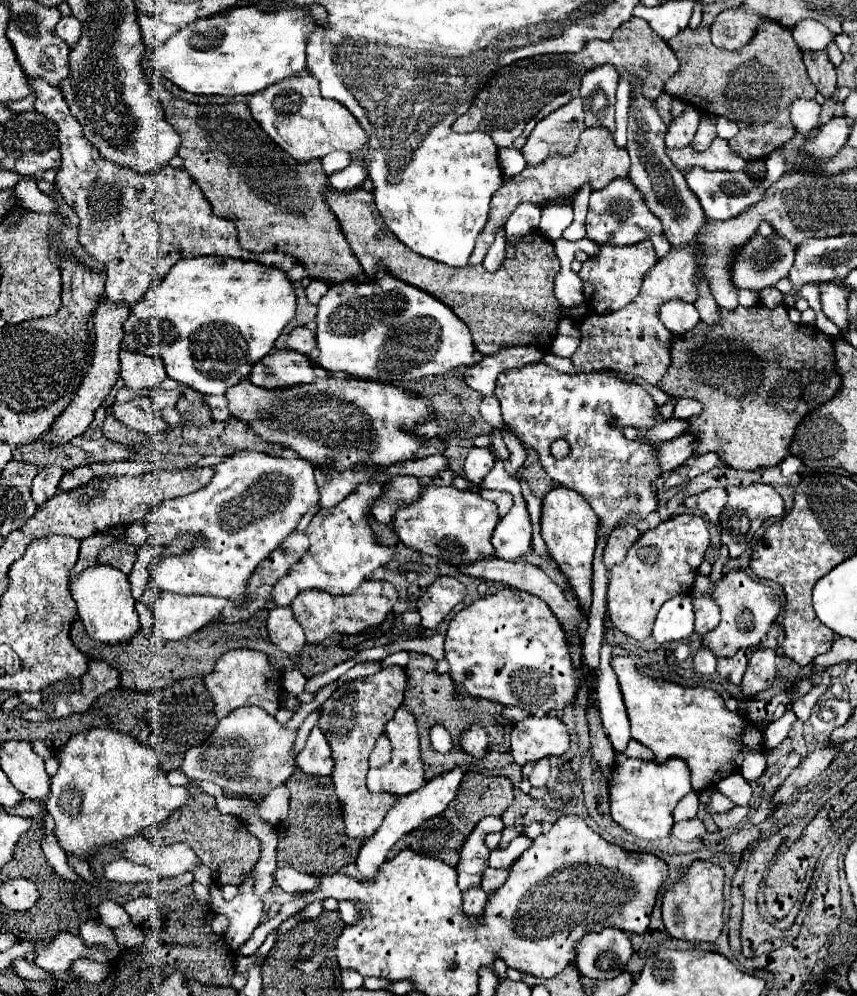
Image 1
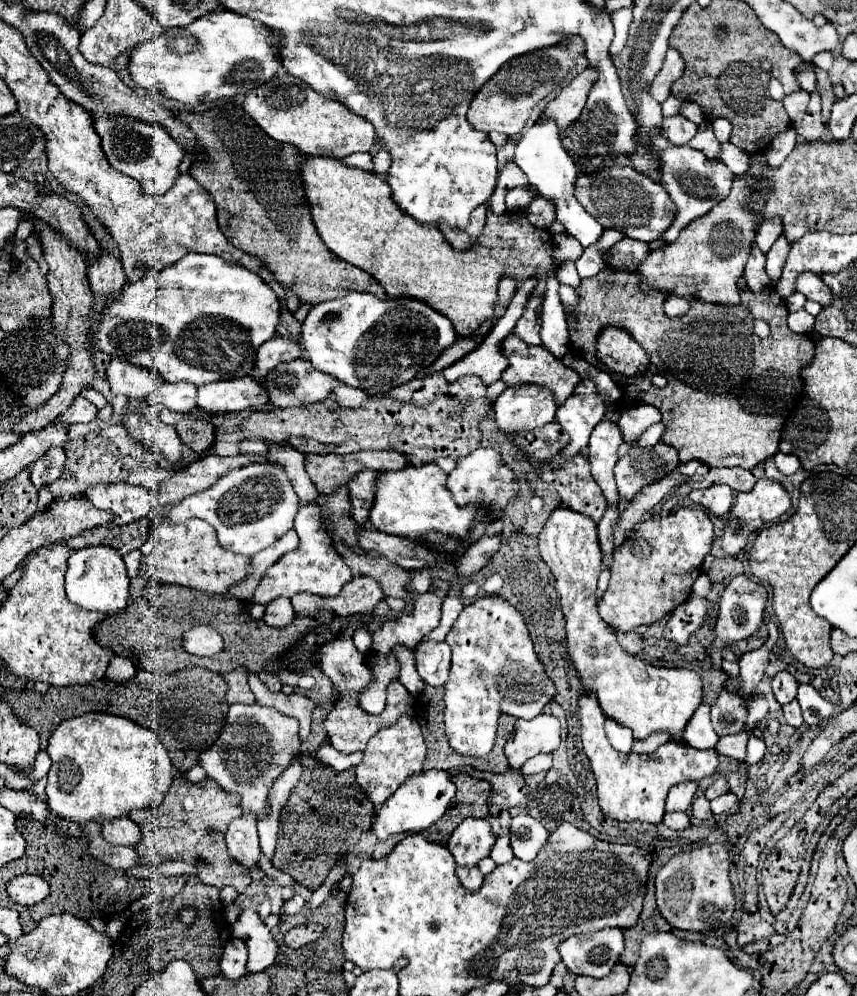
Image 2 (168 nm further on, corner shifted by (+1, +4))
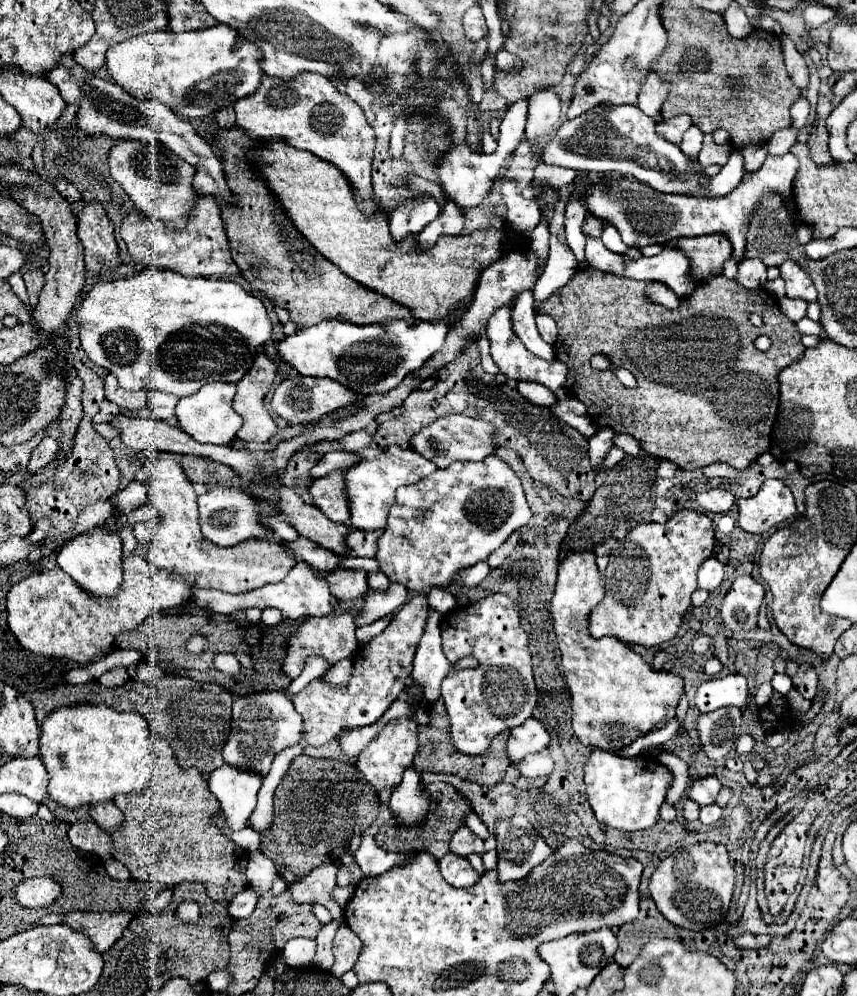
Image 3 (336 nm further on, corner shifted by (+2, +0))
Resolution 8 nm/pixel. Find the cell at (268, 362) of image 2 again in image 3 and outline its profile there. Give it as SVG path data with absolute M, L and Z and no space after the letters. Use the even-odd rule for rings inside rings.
M261 353L253 361L247 375L237 383L233 409L243 417L243 425L237 433L237 437L243 441L267 443L273 435L277 435L277 425L263 405L263 399L269 393L267 389L275 379L275 371L277 365L265 353Z

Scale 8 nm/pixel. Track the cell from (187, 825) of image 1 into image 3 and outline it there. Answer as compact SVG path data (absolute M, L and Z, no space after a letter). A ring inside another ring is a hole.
M153 735L151 751L159 767L153 783L137 795L117 795L117 807L125 819L115 831L107 831L113 843L113 859L121 861L137 881L159 881L163 885L197 881L205 885L213 901L229 903L235 893L247 887L247 851L211 825L209 817L221 805L209 791L205 777L193 767L179 767L173 749L159 735Z

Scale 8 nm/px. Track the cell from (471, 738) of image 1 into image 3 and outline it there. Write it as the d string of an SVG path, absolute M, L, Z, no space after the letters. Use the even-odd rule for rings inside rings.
M499 593L479 599L473 605L455 607L441 619L441 639L443 639L443 653L453 665L453 669L441 683L441 697L445 701L447 715L451 719L451 739L461 753L467 753L467 755L483 753L497 733L525 723L533 715L533 709L537 707L537 689L533 679L529 637L521 625L519 609L507 595L499 595ZM467 655L473 655L479 659L477 669L461 671L455 667L455 663Z

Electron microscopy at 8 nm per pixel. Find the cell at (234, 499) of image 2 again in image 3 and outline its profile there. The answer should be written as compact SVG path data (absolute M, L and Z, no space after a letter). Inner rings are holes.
M231 487L231 489L211 489L203 495L199 495L199 525L201 525L201 535L203 539L221 545L221 547L229 547L229 545L237 545L247 541L249 537L267 537L273 539L275 533L263 525L259 525L255 519L265 515L267 505L255 501L253 497L245 495L243 491Z

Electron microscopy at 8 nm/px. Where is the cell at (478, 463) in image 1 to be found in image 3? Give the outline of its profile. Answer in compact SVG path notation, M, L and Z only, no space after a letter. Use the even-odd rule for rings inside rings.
M491 455L481 463L451 463L419 483L397 489L387 527L377 539L375 559L389 581L427 593L433 587L453 583L463 569L487 561L531 517L533 511L527 505L521 479L503 459Z

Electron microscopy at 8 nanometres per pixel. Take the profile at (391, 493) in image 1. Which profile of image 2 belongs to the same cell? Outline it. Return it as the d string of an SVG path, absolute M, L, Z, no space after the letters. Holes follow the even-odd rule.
M364 469L348 483L352 495L352 517L360 525L364 525L370 519L370 507L374 505L374 483L378 475L378 471Z

